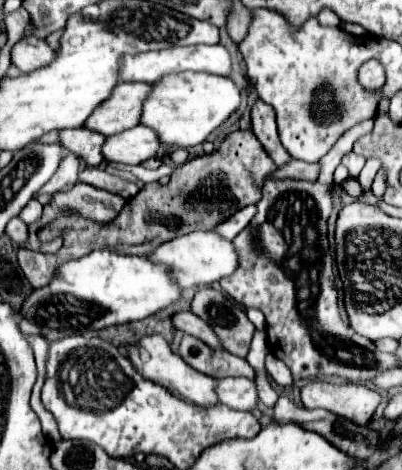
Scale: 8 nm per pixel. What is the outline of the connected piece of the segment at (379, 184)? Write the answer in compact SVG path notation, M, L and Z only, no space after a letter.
M380 168L374 182L372 182L372 192L374 192L374 196L380 198L384 194L384 190L386 190L386 170Z

